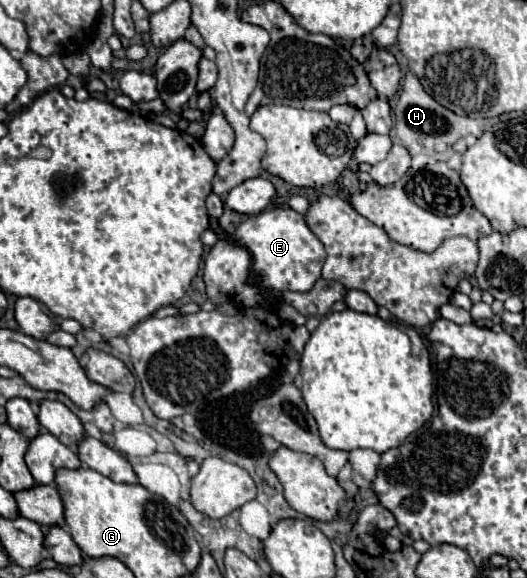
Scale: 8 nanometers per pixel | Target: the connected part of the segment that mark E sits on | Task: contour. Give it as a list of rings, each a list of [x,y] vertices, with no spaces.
[[[272,207],[260,215],[244,219],[236,227],[234,239],[238,245],[250,251],[252,273],[256,275],[262,289],[306,293],[320,279],[320,271],[326,259],[324,245],[306,225],[306,217],[290,207]]]

